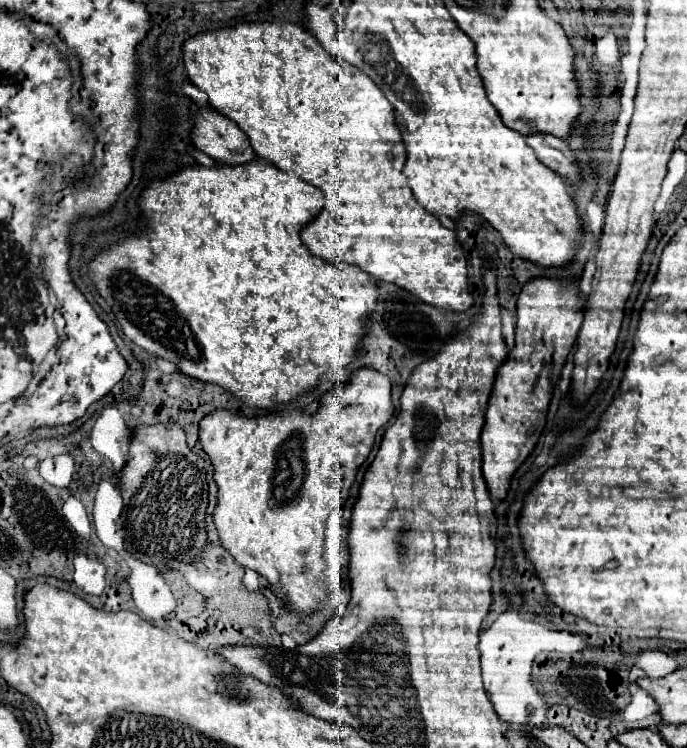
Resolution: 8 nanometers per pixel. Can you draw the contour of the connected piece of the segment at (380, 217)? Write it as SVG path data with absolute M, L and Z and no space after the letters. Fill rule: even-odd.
M242 22L242 24L234 24L228 26L224 30L210 30L208 34L196 34L196 38L188 38L188 42L184 42L184 68L186 68L186 76L192 84L196 84L202 92L208 94L208 102L214 110L218 110L220 114L224 114L226 118L234 120L240 130L244 130L248 134L250 146L254 148L256 156L260 158L268 158L272 164L282 166L286 170L292 170L296 176L300 176L302 180L306 180L308 184L314 184L316 188L320 188L326 196L326 204L324 208L318 212L318 216L314 220L310 220L300 236L302 236L302 244L318 258L328 260L328 262L342 262L342 264L356 264L360 266L364 272L372 274L378 280L386 280L386 282L394 282L400 288L410 290L412 294L416 294L422 302L434 304L434 306L444 306L444 308L452 308L452 310L466 310L472 306L472 296L468 294L468 282L466 282L466 258L464 258L464 250L454 234L454 230L444 228L440 224L440 220L432 214L428 214L424 208L420 208L420 204L416 202L416 198L412 196L412 190L406 184L406 178L402 174L402 166L404 166L404 144L402 144L402 136L396 128L394 122L394 110L390 106L390 102L386 100L386 96L380 92L380 88L360 70L352 68L352 74L344 72L342 64L338 58L334 58L332 54L328 54L316 40L314 36L292 24L292 22Z

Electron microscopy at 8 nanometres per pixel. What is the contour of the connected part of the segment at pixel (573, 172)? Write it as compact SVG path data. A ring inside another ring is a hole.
M528 134L524 138L540 162L544 162L548 168L568 178L570 182L578 182L578 168L574 164L574 156L562 138L556 138L554 134Z

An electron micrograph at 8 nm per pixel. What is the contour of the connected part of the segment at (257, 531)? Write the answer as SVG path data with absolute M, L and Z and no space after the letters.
M358 368L352 372L352 380L328 390L320 398L320 410L314 414L304 410L282 410L248 418L226 408L216 408L200 422L200 444L212 460L214 480L218 484L214 524L222 546L240 566L252 568L260 576L268 578L272 590L294 606L298 614L310 614L328 600L322 572L324 520L350 496L356 470L368 458L378 428L394 414L390 390L392 386L384 374L378 370Z

